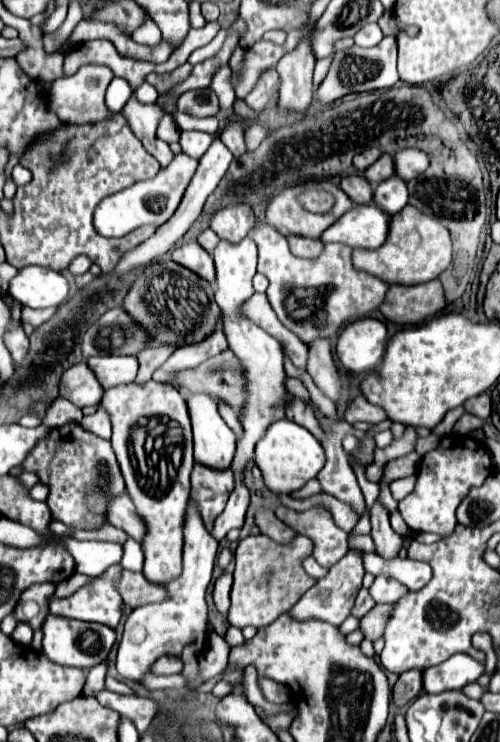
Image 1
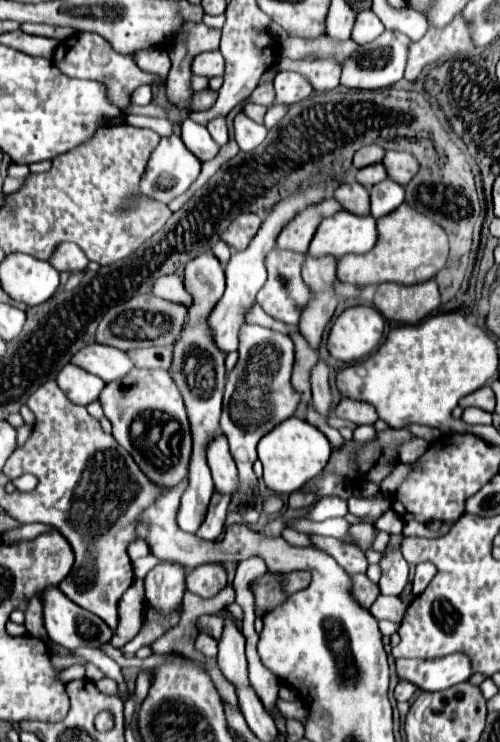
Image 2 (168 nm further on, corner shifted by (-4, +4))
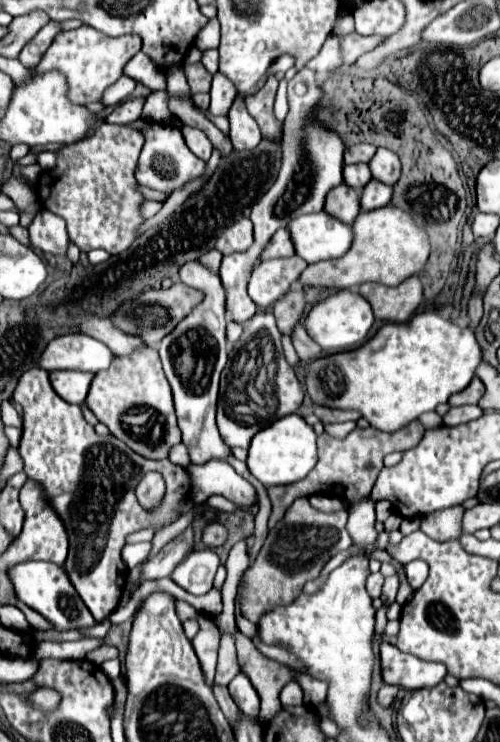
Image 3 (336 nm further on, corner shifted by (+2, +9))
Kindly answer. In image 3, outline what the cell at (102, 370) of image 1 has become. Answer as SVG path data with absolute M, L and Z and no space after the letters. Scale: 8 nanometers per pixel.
M65 334L57 336L57 340L49 342L49 348L41 352L39 368L47 372L53 370L85 370L85 372L99 372L109 368L113 360L113 352L109 348L87 336L87 334Z

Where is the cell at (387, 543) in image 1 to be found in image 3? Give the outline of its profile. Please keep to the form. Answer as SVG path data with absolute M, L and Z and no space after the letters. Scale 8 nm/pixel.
M391 576L391 578L385 580L385 584L383 584L383 594L381 594L381 600L383 600L383 606L385 606L385 608L389 608L389 604L395 602L397 586L399 586L397 576Z

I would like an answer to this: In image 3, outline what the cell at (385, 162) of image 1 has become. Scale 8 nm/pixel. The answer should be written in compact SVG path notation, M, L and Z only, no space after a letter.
M351 164L343 168L343 182L355 190L361 190L371 180L371 172L367 164Z

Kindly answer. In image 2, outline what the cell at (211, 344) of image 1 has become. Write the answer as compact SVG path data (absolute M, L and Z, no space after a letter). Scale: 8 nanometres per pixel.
M315 177L311 183L307 183L303 189L299 189L297 195L277 203L273 207L273 211L269 213L269 217L263 221L261 229L257 231L257 235L253 237L253 241L249 243L247 249L233 253L227 267L225 267L225 277L227 277L227 289L221 297L221 301L215 305L215 309L209 315L209 329L211 329L211 337L217 345L217 349L221 353L231 353L237 351L237 331L243 325L243 315L247 313L247 309L255 303L255 295L259 293L259 289L263 287L263 283L267 281L267 271L263 265L265 255L269 253L269 249L275 245L275 237L279 235L279 231L283 229L283 225L287 221L291 221L301 209L305 209L307 205L313 205L317 201L321 201L325 197L325 179L323 177Z

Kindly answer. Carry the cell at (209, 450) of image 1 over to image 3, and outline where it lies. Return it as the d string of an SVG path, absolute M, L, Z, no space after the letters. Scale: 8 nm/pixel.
M209 460L201 466L191 464L187 470L191 474L191 498L195 504L205 504L213 494L227 498L243 512L249 512L257 504L255 488L223 460Z

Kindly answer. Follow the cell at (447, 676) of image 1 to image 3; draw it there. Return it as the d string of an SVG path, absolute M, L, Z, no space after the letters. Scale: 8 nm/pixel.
M381 642L379 658L381 658L383 684L401 686L407 690L433 688L447 674L447 668L443 664L419 660L417 656L405 654L389 642Z

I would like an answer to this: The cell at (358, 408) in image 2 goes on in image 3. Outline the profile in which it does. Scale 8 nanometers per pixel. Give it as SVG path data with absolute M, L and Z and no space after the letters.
M315 408L315 416L323 424L333 424L333 422L347 422L347 420L359 420L361 414L355 410L333 410L333 408Z

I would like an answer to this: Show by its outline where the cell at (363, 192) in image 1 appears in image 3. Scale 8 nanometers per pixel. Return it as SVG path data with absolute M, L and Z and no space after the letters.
M341 184L329 192L325 198L325 212L331 216L337 216L339 220L345 220L347 224L353 224L353 220L359 214L359 194L357 190L349 188L347 184Z

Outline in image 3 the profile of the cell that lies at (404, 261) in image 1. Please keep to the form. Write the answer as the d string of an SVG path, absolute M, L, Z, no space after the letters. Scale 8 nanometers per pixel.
M395 206L359 212L351 228L353 228L353 244L349 252L335 260L321 260L317 264L309 264L305 272L299 276L297 284L339 290L353 288L363 282L381 282L385 286L397 286L401 284L401 280L417 274L429 258L429 238L425 230L413 224L413 218Z

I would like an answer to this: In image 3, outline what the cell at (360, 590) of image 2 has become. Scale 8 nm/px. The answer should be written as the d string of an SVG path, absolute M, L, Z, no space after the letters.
M377 572L377 574L371 574L369 578L367 578L367 592L369 592L369 596L371 598L379 598L381 596L381 588L383 588L383 574L381 572Z

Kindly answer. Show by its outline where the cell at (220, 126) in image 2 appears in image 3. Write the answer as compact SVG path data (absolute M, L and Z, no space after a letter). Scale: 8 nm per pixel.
M217 70L213 76L213 84L211 84L211 106L209 106L209 110L213 114L227 116L235 96L237 96L237 88L233 86L233 82L229 78L225 78L223 72Z

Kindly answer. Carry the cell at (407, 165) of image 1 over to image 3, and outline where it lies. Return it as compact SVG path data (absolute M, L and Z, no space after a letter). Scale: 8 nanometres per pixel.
M387 148L377 150L377 154L369 162L369 168L371 168L371 176L375 180L381 180L383 184L389 184L389 186L393 186L401 176L399 156Z

